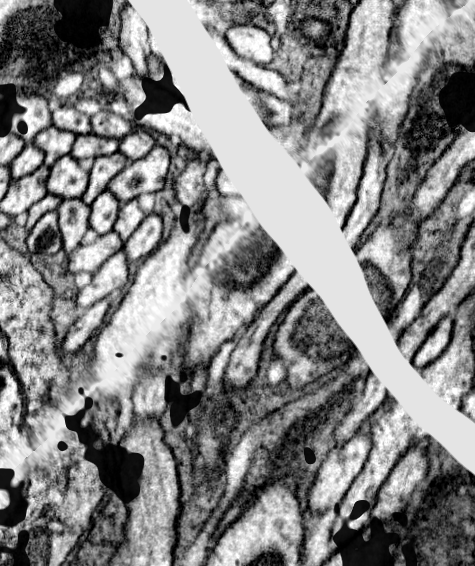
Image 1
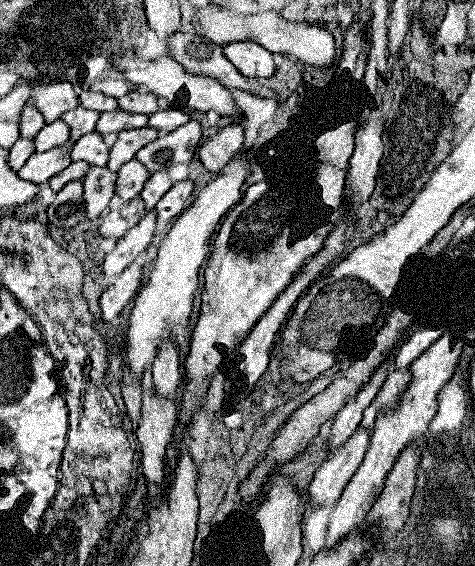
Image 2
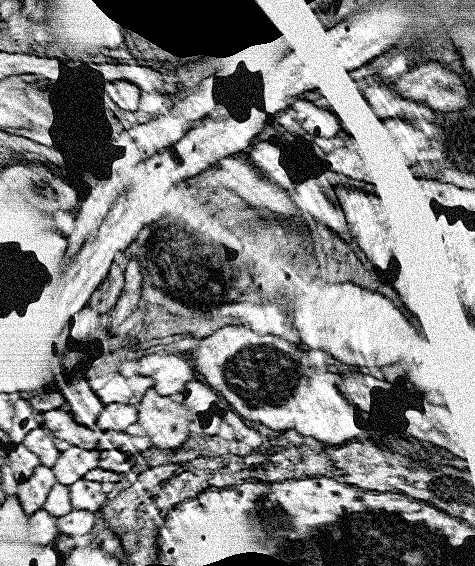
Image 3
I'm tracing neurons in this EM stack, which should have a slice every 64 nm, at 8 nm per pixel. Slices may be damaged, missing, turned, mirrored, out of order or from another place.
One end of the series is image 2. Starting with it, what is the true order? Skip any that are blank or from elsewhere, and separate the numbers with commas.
2, 1, 3

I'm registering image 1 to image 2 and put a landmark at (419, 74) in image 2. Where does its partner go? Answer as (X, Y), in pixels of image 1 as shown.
(457, 53)

